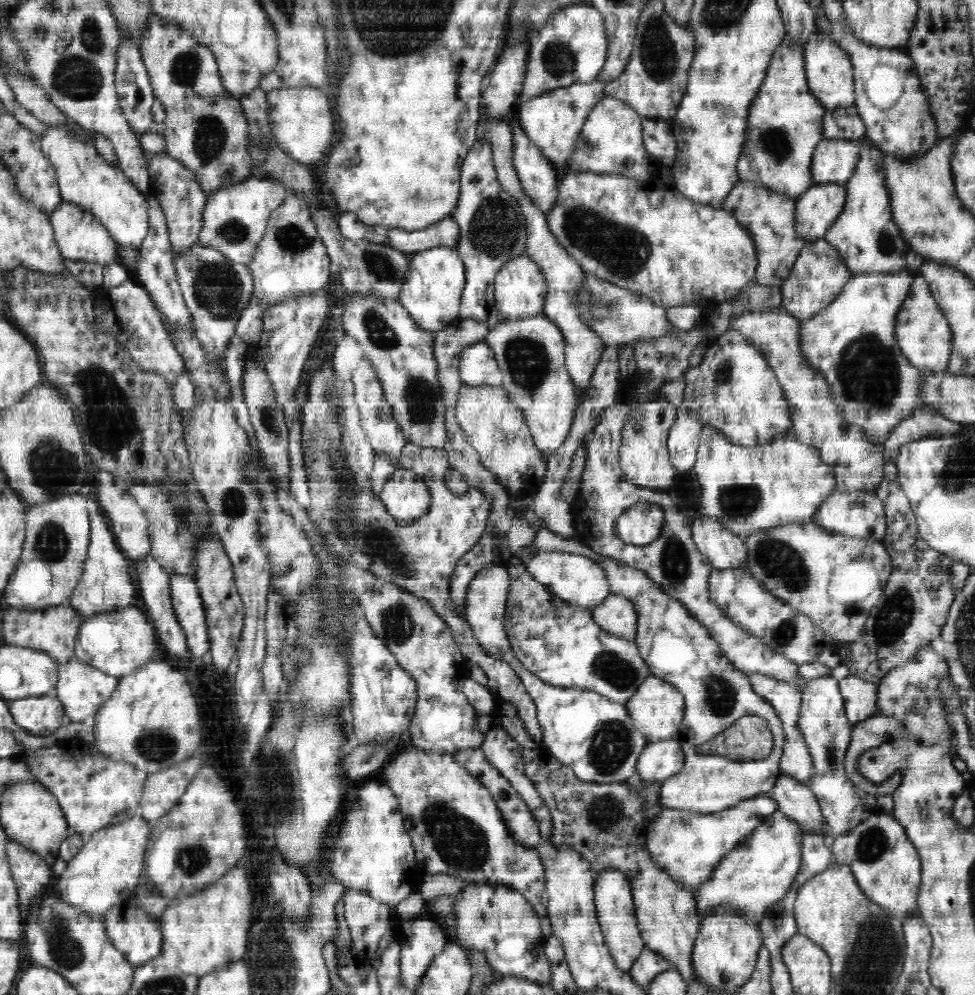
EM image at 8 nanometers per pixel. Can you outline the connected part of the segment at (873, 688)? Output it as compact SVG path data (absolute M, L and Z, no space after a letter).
M852 677L839 682L845 714L854 726L878 714L879 684Z

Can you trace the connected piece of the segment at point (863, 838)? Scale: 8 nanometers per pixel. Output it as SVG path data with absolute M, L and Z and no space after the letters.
M881 813L836 837L831 852L837 863L847 863L863 893L901 922L916 913L921 885L921 860L917 848L907 837L907 831L891 815Z

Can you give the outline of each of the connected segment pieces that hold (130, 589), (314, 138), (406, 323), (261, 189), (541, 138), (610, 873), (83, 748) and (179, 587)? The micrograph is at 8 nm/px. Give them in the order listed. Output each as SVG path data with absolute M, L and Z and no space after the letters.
M89 502L90 544L80 580L72 593L68 604L77 610L84 618L94 614L104 614L110 610L122 610L132 604L134 598L134 584L128 572L128 558L118 550L118 544L110 532L111 527L100 506Z
M314 86L281 87L265 92L265 114L280 149L304 165L318 165L334 138L334 114L327 93Z
M356 293L342 304L343 328L360 343L366 360L373 364L384 396L407 442L420 447L443 448L447 441L445 404L433 353L437 332L424 330L396 299Z
M253 176L236 186L218 190L211 197L207 197L199 244L227 256L230 262L239 262L249 266L258 243L264 237L267 221L288 194L284 184L276 183L276 180L272 179L258 178L258 176Z
M600 79L575 82L567 87L548 90L518 106L515 117L520 128L558 170L569 166L568 158L576 148L583 124L594 105L604 96L605 85Z
M606 869L595 877L595 911L597 921L606 943L610 949L610 955L616 961L616 968L629 972L631 966L636 962L642 950L646 947L636 918L636 907L632 898L632 885L628 884L628 877L616 869Z
M62 740L40 750L23 751L21 757L35 780L56 796L70 832L85 838L100 828L132 818L147 780L146 772L132 763L118 762L108 757L94 742L88 740Z
M170 574L169 584L173 609L186 635L188 651L196 661L207 658L210 638L208 638L206 611L195 577Z

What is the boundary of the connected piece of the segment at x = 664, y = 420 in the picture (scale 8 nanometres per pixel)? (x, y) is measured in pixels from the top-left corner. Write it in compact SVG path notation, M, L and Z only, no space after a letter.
M664 398L636 406L627 417L621 430L621 446L619 448L619 465L632 484L644 488L666 488L678 476L678 470L669 461L667 438L669 430L677 417L678 406Z

